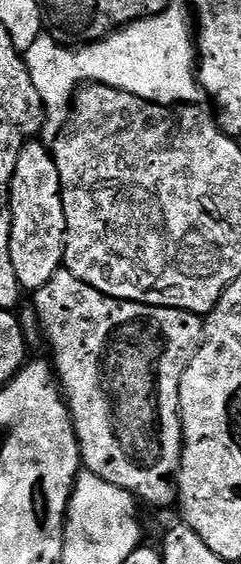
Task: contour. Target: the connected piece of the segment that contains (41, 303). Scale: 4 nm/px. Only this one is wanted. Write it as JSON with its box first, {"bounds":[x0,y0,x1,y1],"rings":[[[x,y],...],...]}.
{"bounds":[34,268,205,506],"rings":[[[63,268],[54,276],[50,276],[50,281],[42,284],[40,290],[35,291],[34,298],[36,298],[36,318],[40,321],[40,330],[44,333],[49,348],[52,349],[50,361],[54,367],[56,381],[64,395],[64,401],[68,403],[68,414],[72,418],[72,426],[76,429],[83,469],[90,471],[94,476],[102,476],[102,480],[130,492],[132,497],[141,503],[149,502],[152,506],[168,506],[172,502],[173,505],[177,501],[174,479],[180,467],[180,457],[184,447],[184,433],[180,419],[180,385],[190,360],[194,360],[198,348],[204,343],[205,319],[199,314],[191,314],[178,308],[147,306],[141,302],[119,302],[117,298],[106,296],[90,284],[78,280],[78,276],[74,276],[69,270]]]}

